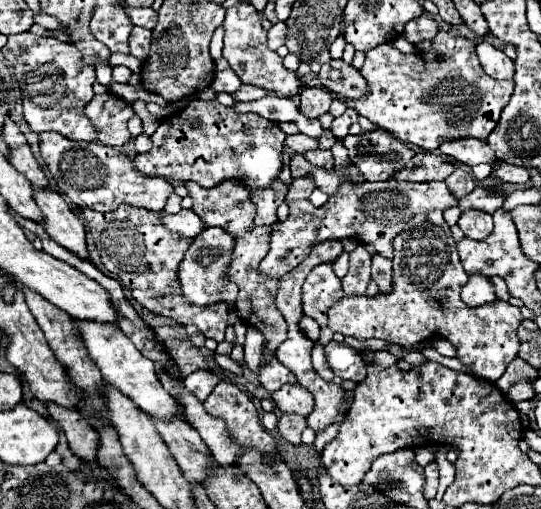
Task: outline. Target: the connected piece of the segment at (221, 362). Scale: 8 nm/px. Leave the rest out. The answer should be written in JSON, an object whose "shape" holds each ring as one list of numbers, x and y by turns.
{"shape":[[216,354,214,358,216,358,216,364,218,364,222,370,228,370,228,372,232,372,232,374,236,374,236,376,242,376,242,366,236,364,230,356,226,356,226,354]]}

